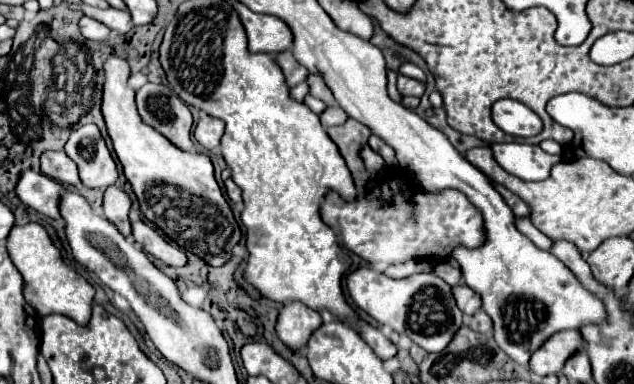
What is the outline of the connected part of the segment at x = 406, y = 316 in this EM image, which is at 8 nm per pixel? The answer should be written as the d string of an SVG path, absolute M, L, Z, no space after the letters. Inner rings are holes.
M359 267L347 275L347 291L355 305L377 323L405 333L429 353L443 351L463 323L463 315L451 295L451 287L435 273L419 273L407 279L391 279L371 267Z

